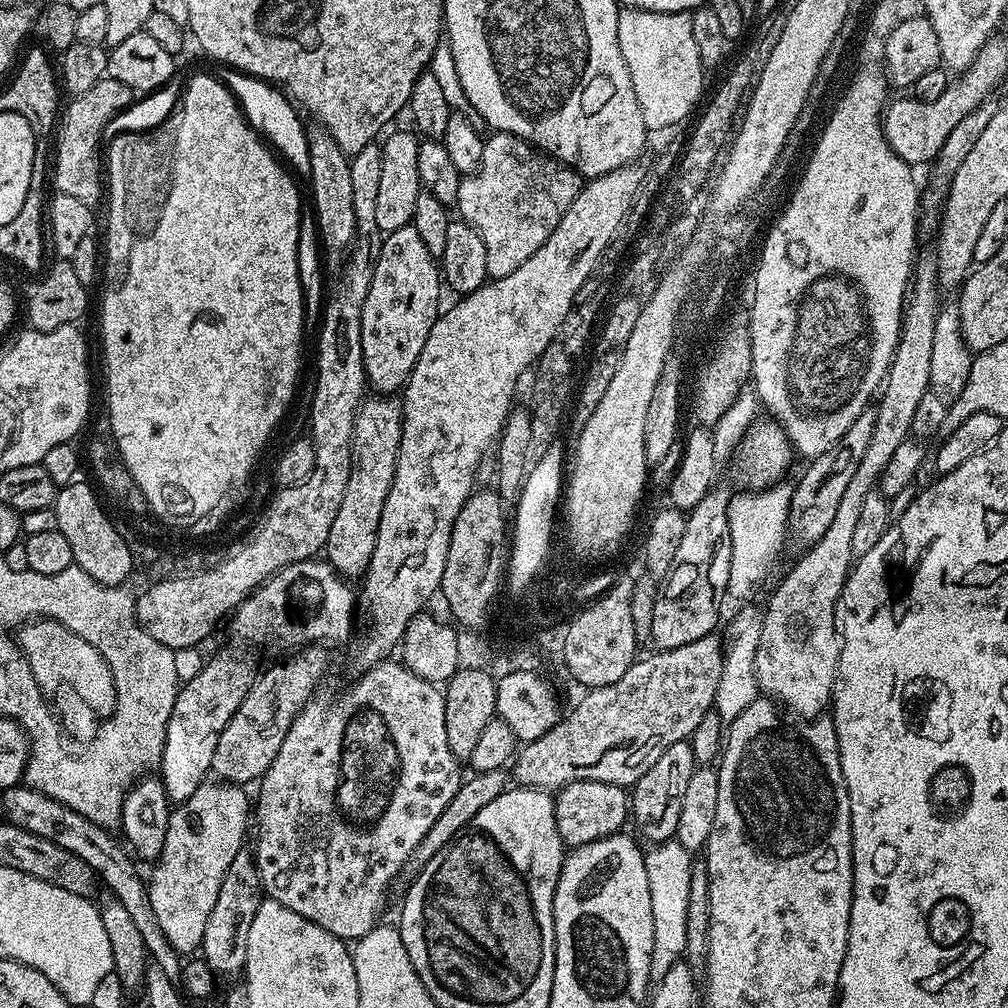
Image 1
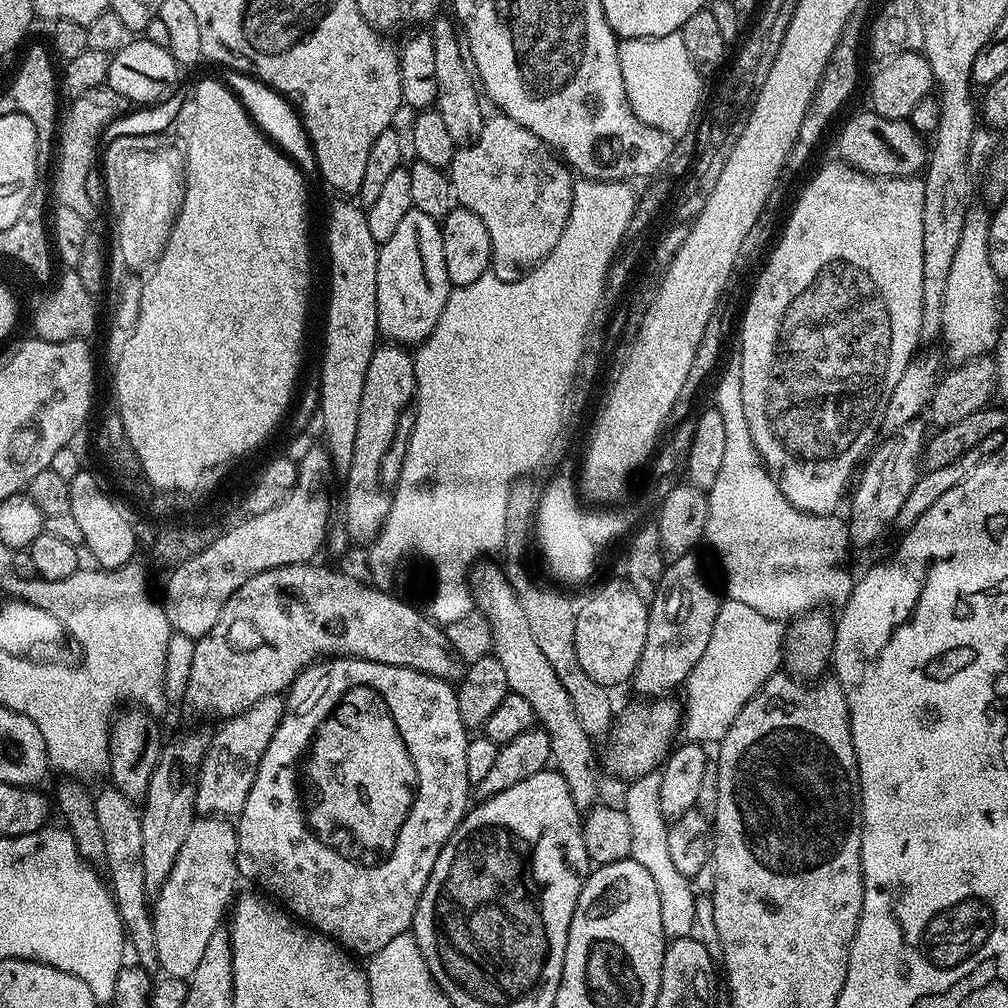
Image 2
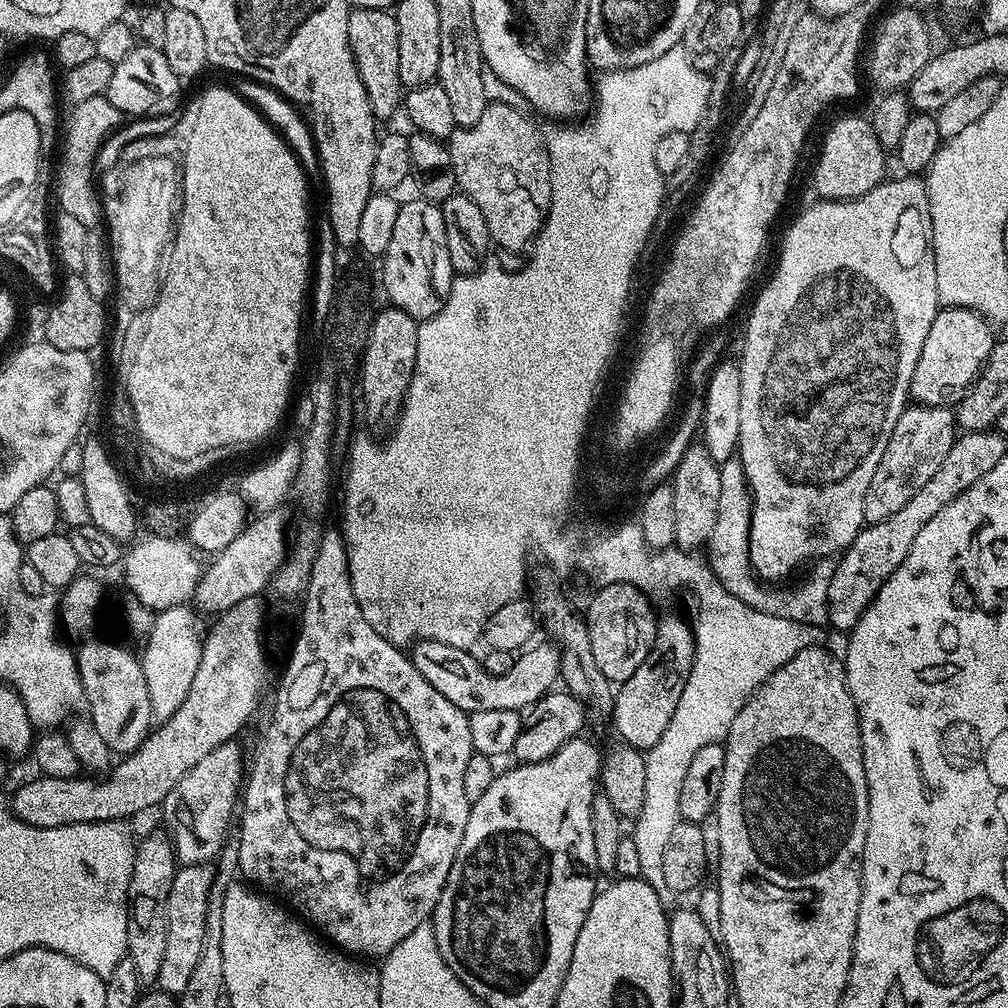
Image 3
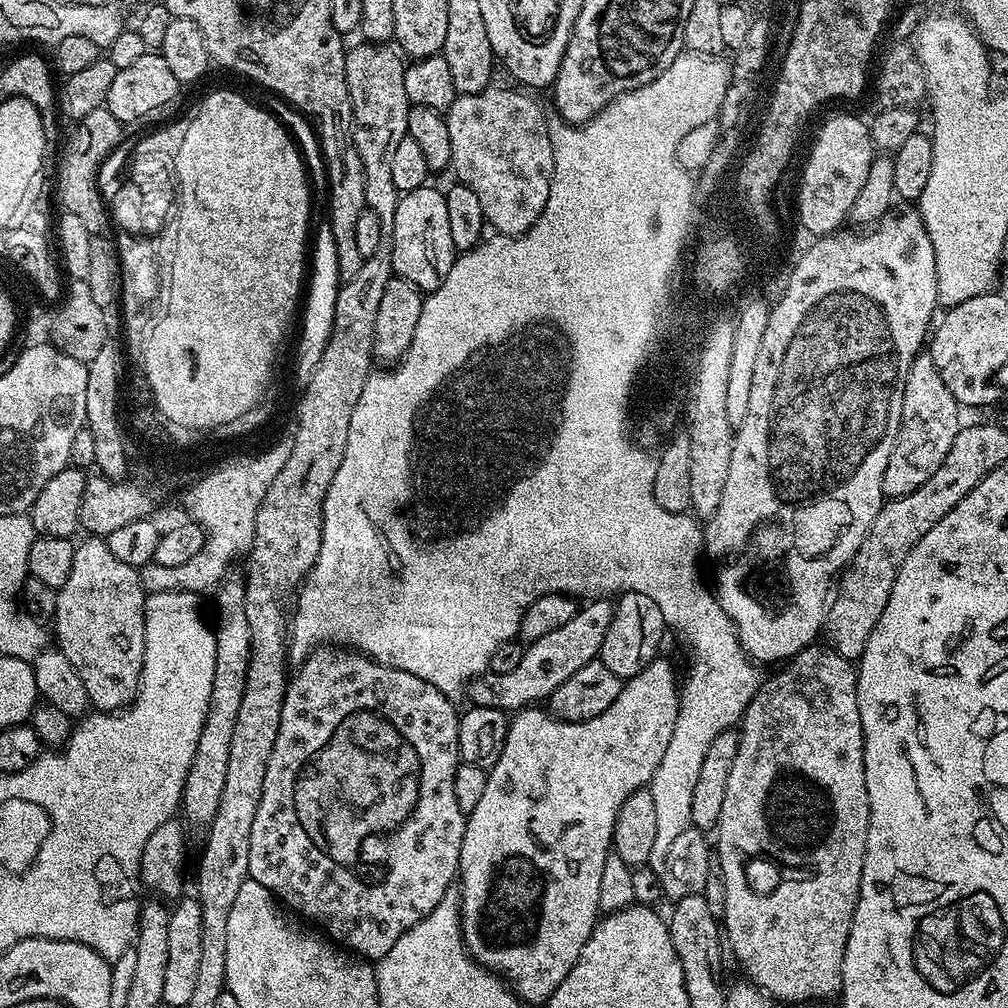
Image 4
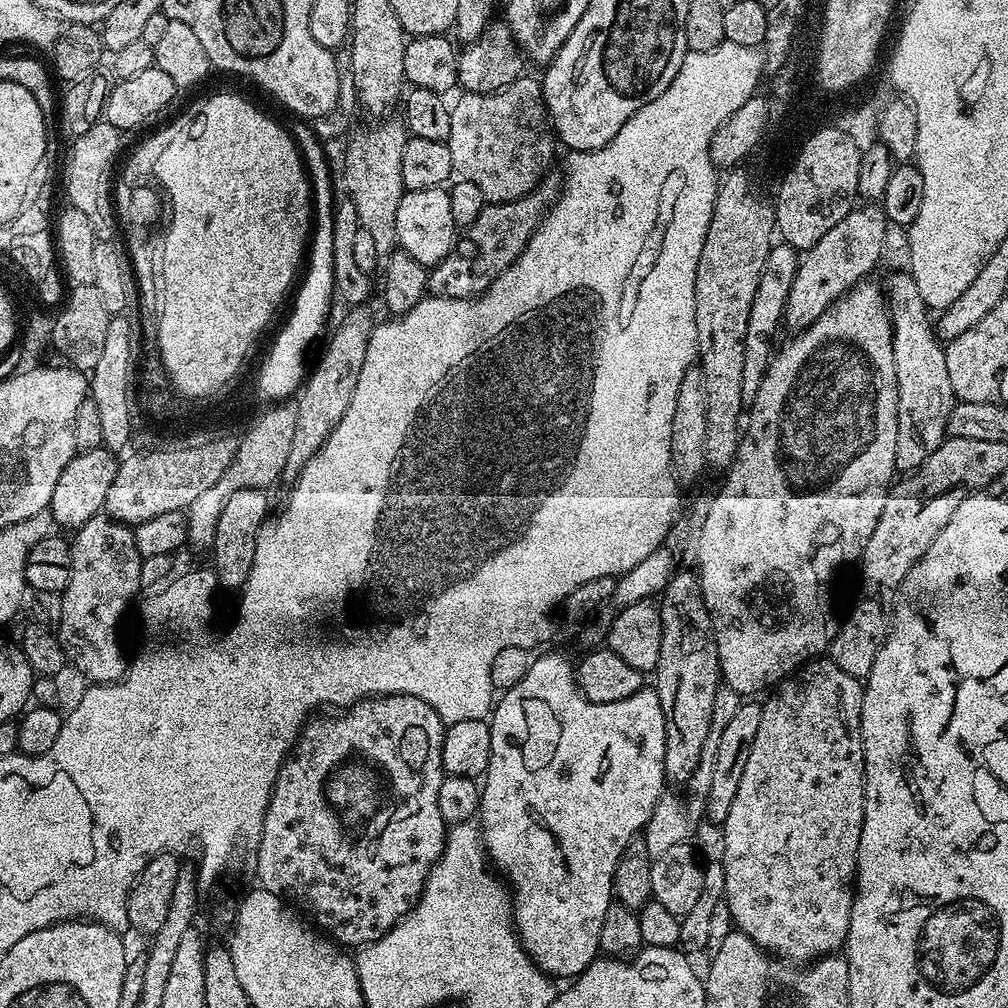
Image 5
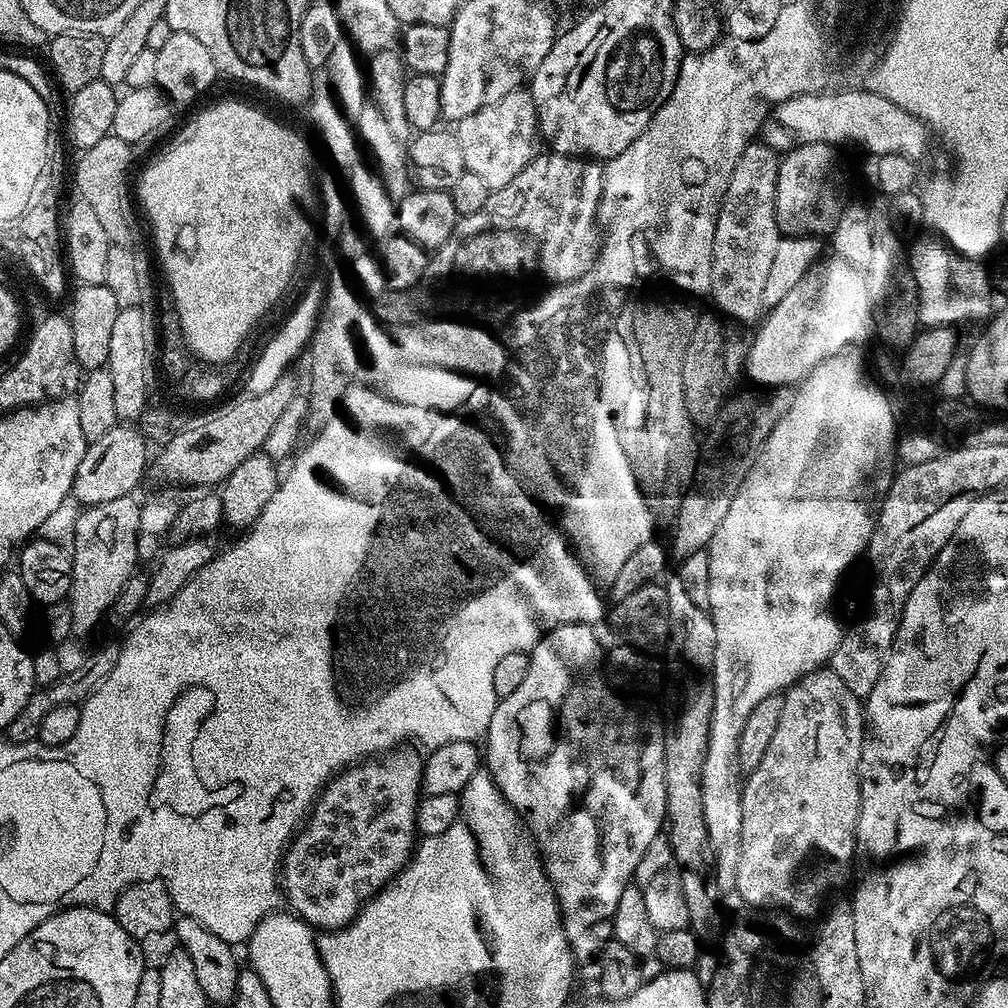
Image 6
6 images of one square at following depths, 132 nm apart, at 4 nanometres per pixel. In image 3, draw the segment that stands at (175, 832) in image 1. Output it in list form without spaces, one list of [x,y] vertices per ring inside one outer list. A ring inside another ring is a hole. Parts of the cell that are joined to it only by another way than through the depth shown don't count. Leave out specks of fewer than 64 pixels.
[[[211,863],[186,864],[177,871],[174,886],[170,886],[170,906],[166,906],[166,954],[162,970],[158,970],[155,987],[179,997],[190,982],[190,974],[202,954],[202,938],[206,934],[208,899],[214,883],[214,868]]]

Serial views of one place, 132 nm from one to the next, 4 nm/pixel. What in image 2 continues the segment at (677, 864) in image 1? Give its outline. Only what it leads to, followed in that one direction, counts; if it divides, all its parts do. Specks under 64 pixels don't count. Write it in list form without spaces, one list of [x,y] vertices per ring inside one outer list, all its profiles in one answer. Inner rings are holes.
[[[656,772],[639,776],[631,781],[624,792],[622,807],[630,822],[631,859],[638,862],[654,878],[654,886],[658,886],[658,902],[662,902],[662,930],[669,941],[683,936],[693,935],[692,927],[696,924],[696,896],[692,893],[693,881],[674,867],[670,862],[670,850],[666,847],[669,821],[662,814],[660,801],[660,778]]]

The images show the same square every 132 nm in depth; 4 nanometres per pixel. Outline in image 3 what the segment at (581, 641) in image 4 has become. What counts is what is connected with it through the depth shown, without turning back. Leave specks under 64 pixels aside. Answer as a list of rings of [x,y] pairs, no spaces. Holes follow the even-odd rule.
[[[418,640],[411,645],[412,665],[458,710],[469,714],[478,710],[514,710],[520,712],[536,704],[547,692],[553,691],[560,680],[560,649],[551,642],[533,643],[516,656],[514,666],[506,674],[490,674],[469,649],[450,646],[437,640]]]

